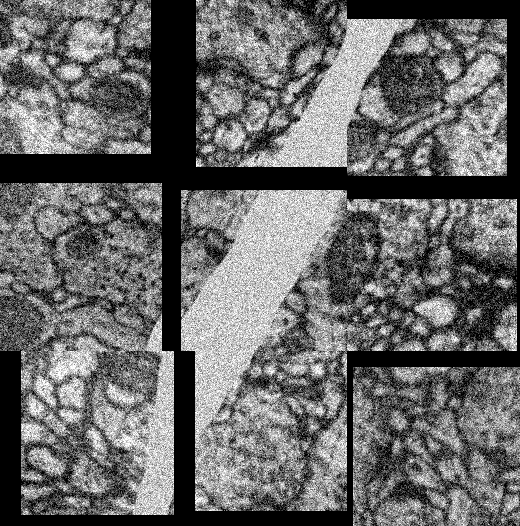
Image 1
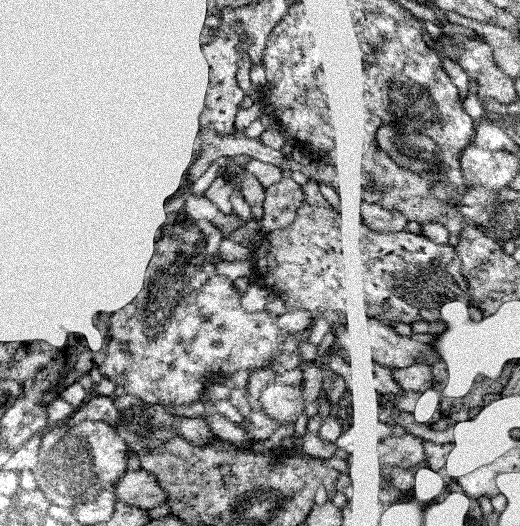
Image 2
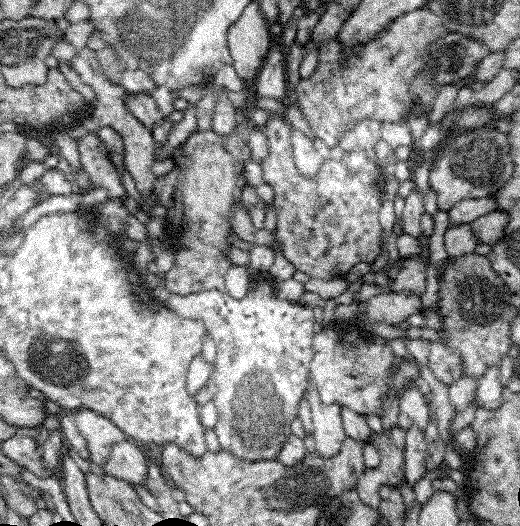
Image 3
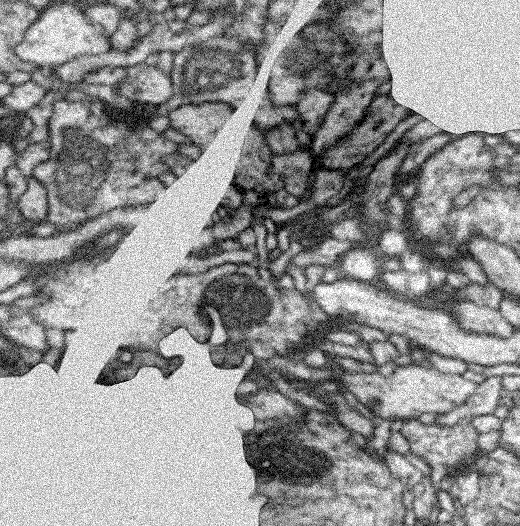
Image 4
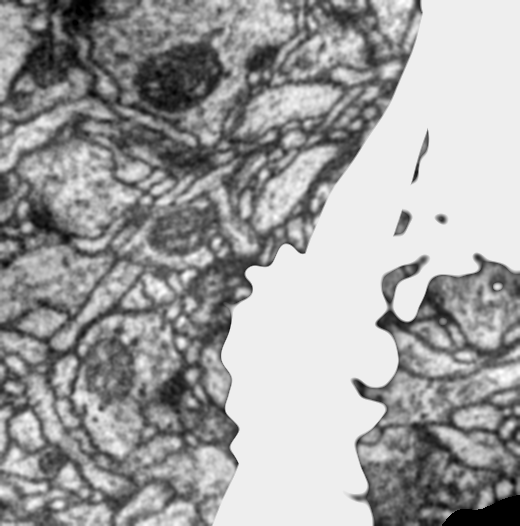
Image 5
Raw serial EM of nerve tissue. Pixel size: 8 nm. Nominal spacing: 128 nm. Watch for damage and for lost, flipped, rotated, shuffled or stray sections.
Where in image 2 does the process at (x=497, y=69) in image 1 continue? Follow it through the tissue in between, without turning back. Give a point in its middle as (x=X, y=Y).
(x=24, y=457)

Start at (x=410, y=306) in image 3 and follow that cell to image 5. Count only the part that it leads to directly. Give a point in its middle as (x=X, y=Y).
(x=195, y=474)

